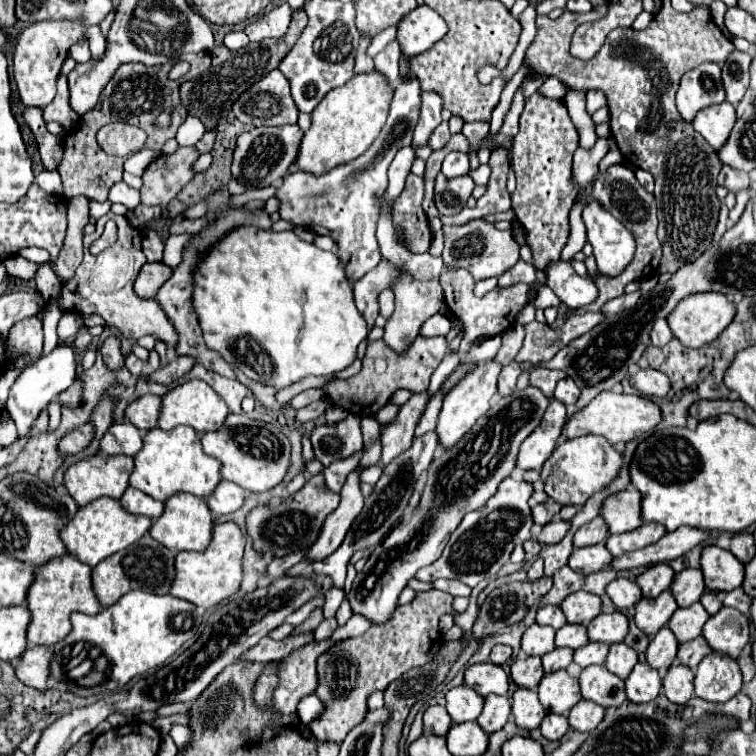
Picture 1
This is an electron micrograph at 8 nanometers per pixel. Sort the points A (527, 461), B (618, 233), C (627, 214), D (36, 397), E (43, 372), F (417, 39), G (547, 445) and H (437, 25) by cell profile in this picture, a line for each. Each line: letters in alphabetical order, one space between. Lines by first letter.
A G
B
C
D E
F H

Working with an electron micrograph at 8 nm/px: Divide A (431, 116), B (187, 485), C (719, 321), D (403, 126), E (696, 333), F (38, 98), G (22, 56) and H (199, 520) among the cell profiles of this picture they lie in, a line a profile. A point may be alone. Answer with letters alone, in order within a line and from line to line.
A
B
C E
D
F G
H

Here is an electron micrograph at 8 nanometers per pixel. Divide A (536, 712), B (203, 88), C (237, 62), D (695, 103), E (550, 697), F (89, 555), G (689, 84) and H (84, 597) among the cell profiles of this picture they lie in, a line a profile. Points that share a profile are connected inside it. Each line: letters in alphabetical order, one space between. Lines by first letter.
A
B C
D G
E
F
H

